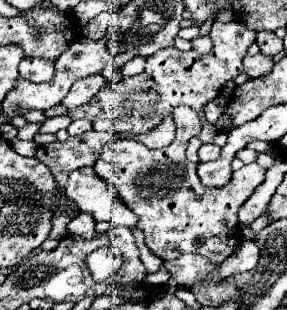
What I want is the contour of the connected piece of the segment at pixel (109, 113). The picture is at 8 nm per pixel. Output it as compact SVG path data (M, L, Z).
M215 21L209 36L213 42L213 49L209 53L201 55L193 49L179 51L175 47L161 49L151 57L147 57L147 65L143 73L125 77L119 83L104 85L89 103L77 109L67 109L67 117L87 119L91 121L95 131L141 135L155 129L157 123L165 115L169 115L171 109L175 109L177 105L189 105L199 113L203 121L203 131L199 135L201 143L213 143L217 135L217 127L207 123L203 115L203 105L219 97L223 83L243 73L243 57L247 55L251 43L255 43L255 31L251 31L241 21L229 21L229 23Z

